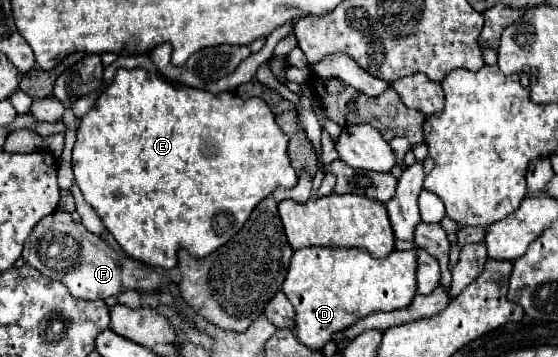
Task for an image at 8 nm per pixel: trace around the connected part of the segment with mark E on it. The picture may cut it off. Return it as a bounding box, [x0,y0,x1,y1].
[73,68,297,270]

